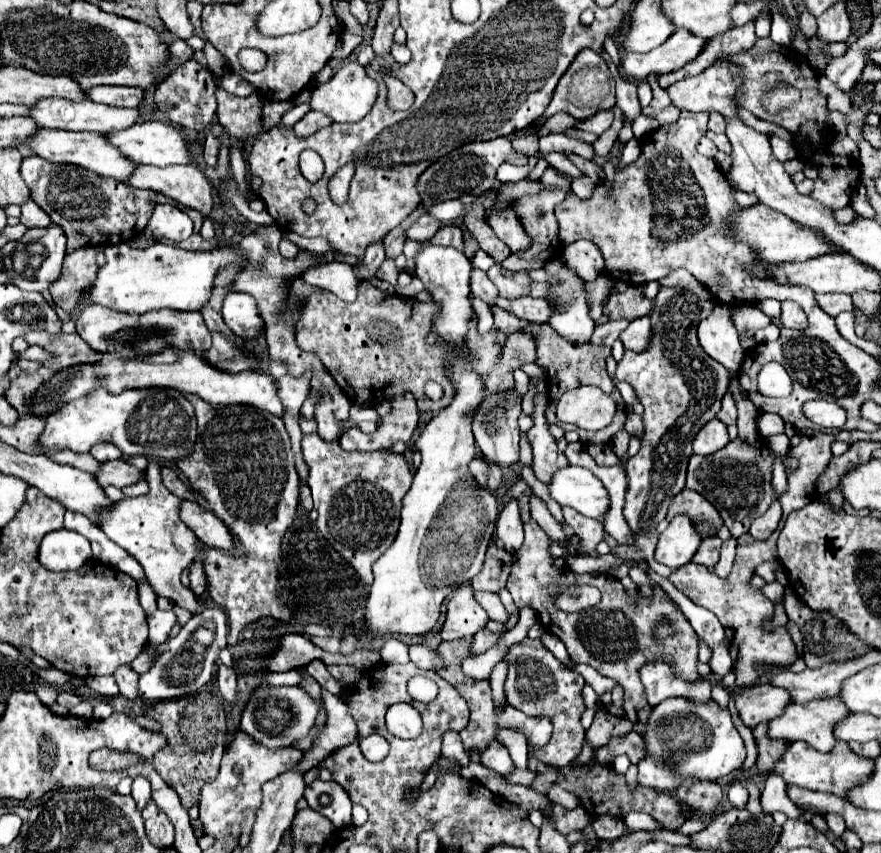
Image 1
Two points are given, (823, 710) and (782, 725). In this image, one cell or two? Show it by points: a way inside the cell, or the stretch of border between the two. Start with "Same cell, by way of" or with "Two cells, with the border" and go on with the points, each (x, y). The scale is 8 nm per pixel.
Same cell, by way of (802, 722)

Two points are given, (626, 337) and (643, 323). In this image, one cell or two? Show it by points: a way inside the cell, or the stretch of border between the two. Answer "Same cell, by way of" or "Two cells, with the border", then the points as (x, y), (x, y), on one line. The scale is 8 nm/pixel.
Same cell, by way of (635, 332)

